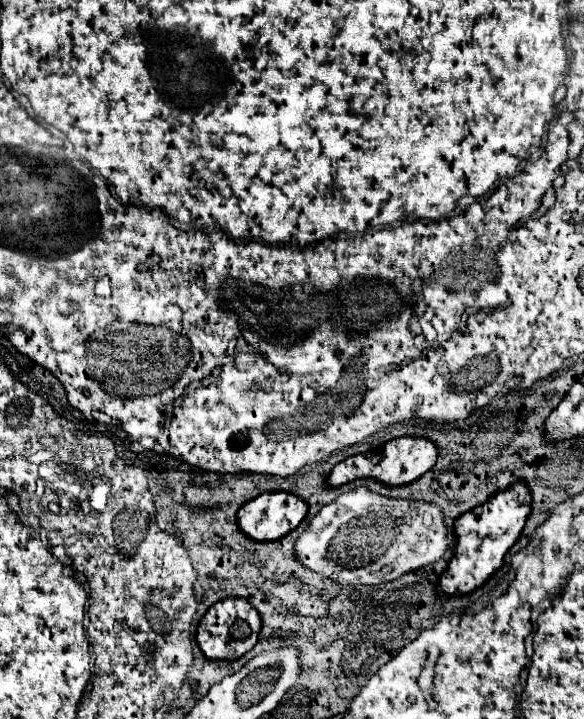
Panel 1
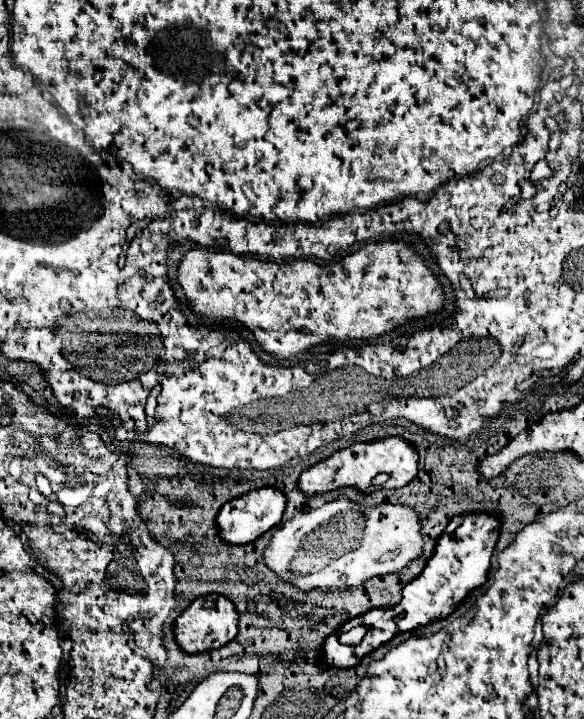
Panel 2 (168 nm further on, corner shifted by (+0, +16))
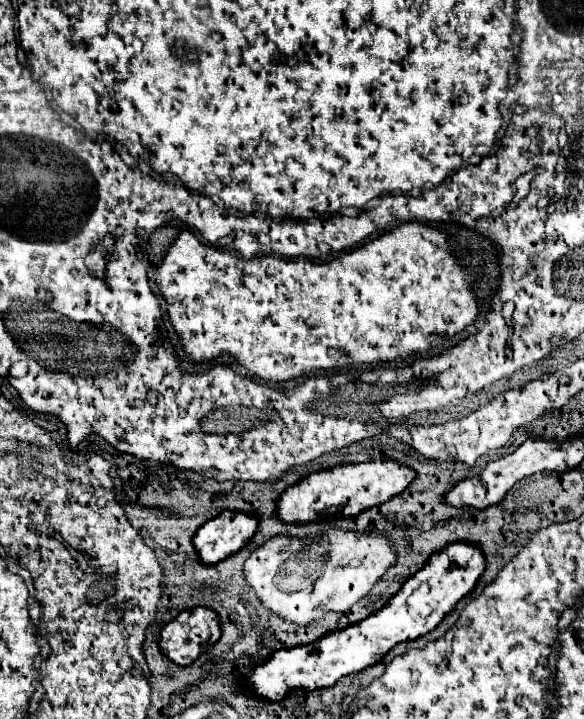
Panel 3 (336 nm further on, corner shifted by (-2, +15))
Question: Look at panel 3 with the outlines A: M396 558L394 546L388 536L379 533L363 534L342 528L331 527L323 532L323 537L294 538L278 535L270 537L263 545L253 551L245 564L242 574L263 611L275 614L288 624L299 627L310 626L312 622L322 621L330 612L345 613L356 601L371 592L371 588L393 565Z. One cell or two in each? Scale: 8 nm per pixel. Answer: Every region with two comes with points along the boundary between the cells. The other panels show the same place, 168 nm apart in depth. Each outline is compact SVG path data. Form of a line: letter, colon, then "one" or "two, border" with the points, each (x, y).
A: one

